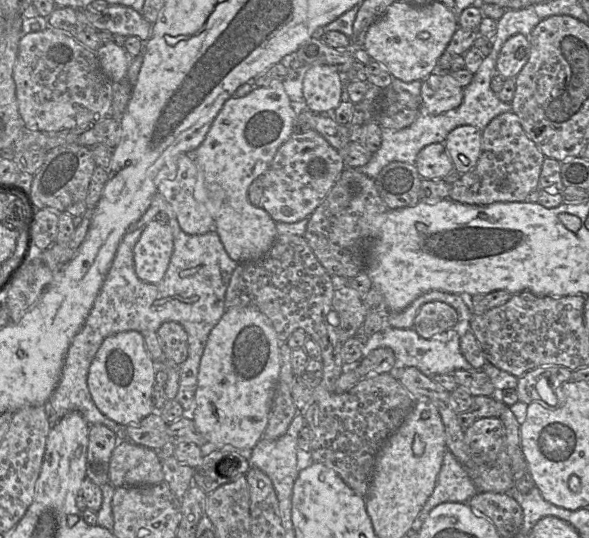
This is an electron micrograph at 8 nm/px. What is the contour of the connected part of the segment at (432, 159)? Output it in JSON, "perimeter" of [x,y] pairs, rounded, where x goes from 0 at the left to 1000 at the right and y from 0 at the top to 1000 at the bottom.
{"perimeter":[[[754,266],[722,271],[710,284],[705,309],[718,333],[752,333],[771,318],[769,299]]]}

